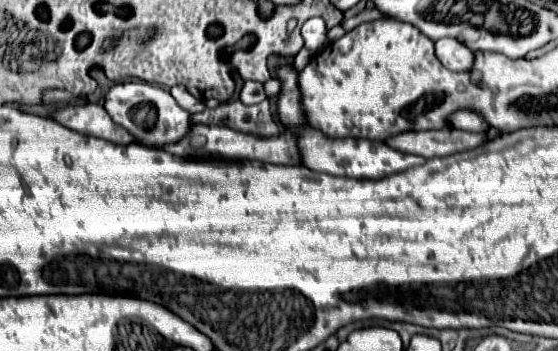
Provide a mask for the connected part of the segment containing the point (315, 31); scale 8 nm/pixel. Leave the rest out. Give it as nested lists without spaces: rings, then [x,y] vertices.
[[[320,17],[310,18],[303,24],[303,38],[305,38],[305,48],[315,54],[319,48],[323,48],[325,44],[329,44],[327,40],[327,28],[325,22]]]

